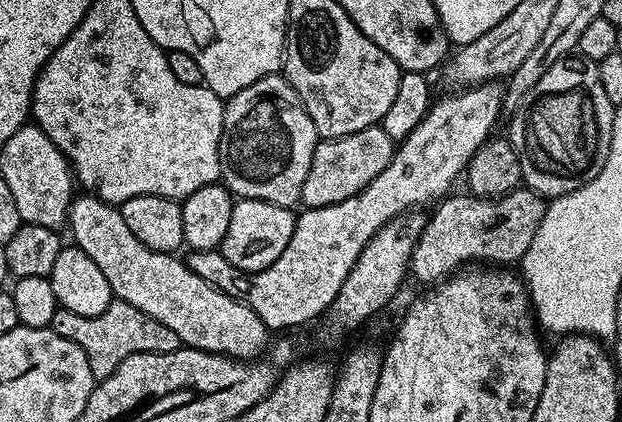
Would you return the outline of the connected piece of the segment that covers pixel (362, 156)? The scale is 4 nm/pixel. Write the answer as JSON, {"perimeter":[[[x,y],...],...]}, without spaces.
{"perimeter":[[[381,125],[349,133],[340,139],[323,139],[316,142],[305,185],[301,185],[302,206],[324,207],[337,201],[345,201],[345,197],[353,197],[361,189],[365,189],[365,185],[369,185],[369,181],[373,181],[373,177],[377,177],[377,173],[381,173],[385,165],[389,165],[395,155],[395,148],[396,144]]]}

